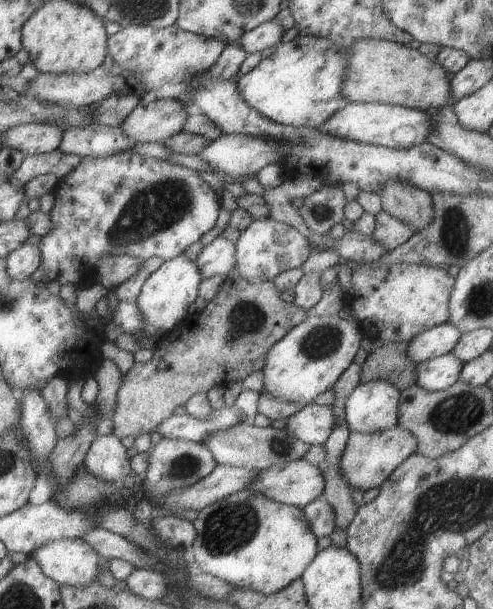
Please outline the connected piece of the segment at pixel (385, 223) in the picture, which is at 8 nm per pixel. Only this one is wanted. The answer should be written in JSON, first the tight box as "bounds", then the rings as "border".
{"bounds":[372,210,416,250],"border":[[[384,210],[374,216],[376,218],[376,229],[372,237],[389,250],[396,249],[399,245],[406,243],[416,233],[409,225]]]}

